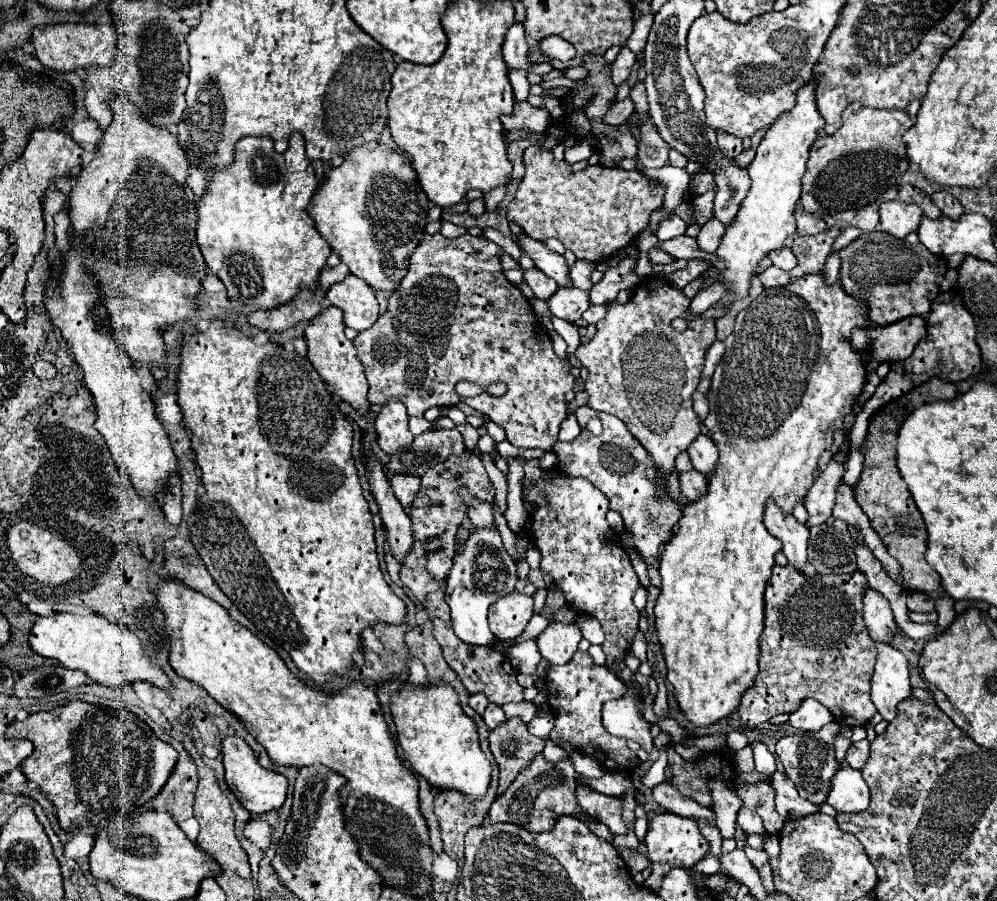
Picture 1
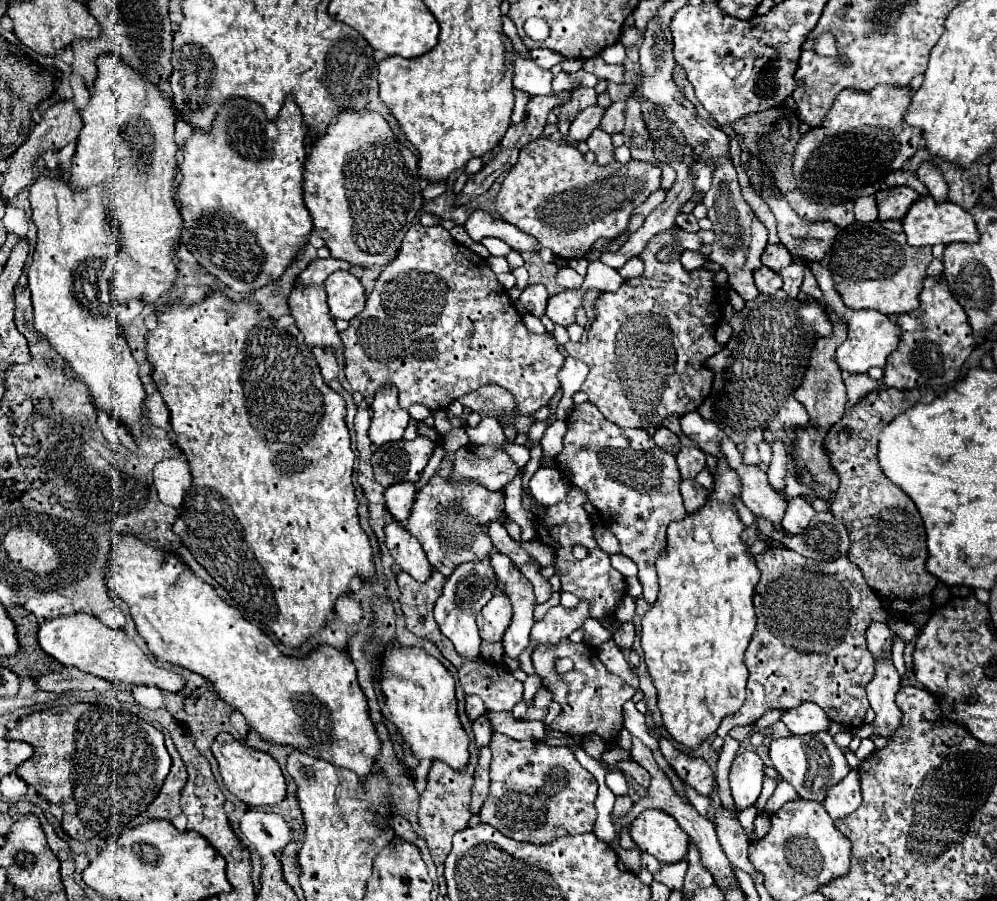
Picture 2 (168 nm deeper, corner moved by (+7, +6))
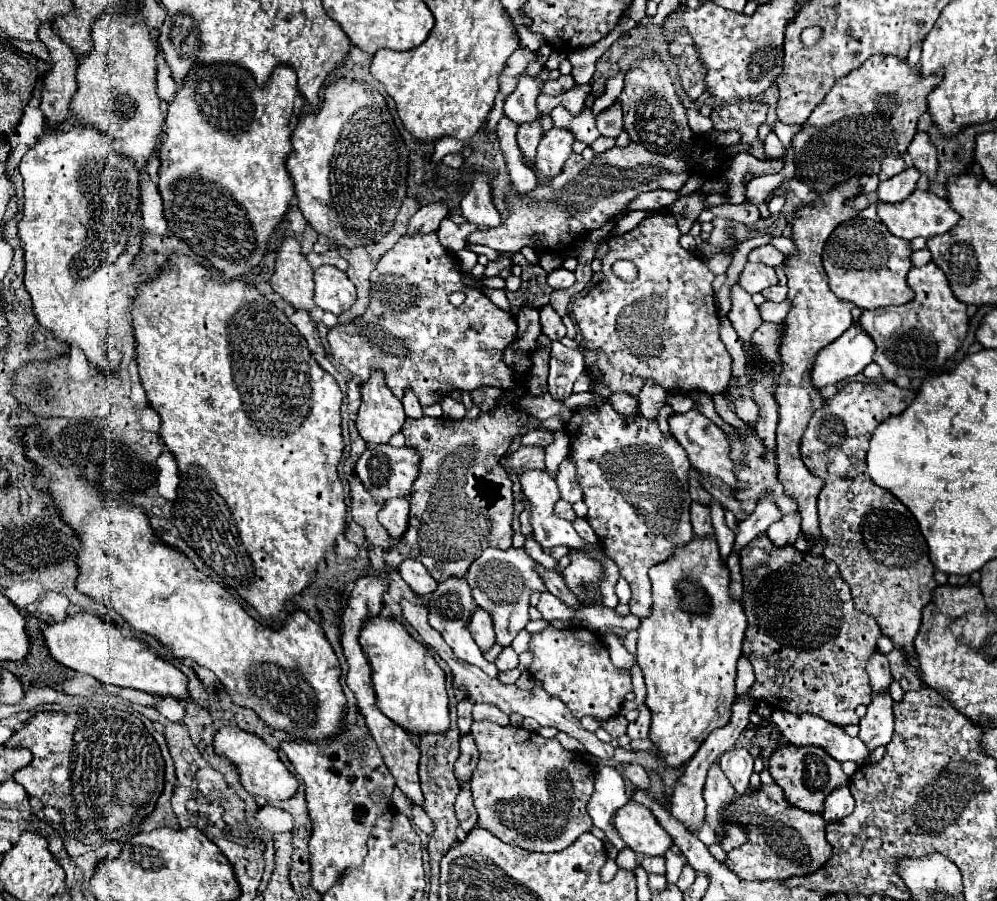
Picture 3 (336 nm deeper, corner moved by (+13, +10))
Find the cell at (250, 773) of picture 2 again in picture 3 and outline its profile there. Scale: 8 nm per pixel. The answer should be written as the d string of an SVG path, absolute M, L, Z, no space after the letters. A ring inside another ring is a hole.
M228 724L216 732L214 748L218 754L228 756L238 766L240 782L246 788L246 792L252 794L254 798L262 798L266 802L272 802L272 800L288 800L296 794L296 790L298 790L296 776L280 762L278 754L256 734L244 732L240 728Z

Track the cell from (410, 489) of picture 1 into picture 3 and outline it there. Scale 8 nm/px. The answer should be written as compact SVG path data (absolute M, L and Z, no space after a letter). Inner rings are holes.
M390 498L390 502L384 504L384 508L378 514L378 520L388 530L392 538L402 538L402 532L406 532L408 526L408 500L406 498Z

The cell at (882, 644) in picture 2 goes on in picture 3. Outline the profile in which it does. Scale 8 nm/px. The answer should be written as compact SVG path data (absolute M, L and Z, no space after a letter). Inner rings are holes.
M874 652L868 666L866 666L866 672L870 676L870 686L872 686L872 692L888 692L888 686L892 684L892 676L890 676L890 668L888 668L888 658Z

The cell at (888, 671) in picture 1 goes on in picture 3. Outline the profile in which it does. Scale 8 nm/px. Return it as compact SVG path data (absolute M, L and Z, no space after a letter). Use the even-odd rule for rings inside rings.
M872 694L872 702L868 704L866 716L860 720L858 738L872 752L878 746L886 746L894 732L894 714L892 714L892 698L890 694Z

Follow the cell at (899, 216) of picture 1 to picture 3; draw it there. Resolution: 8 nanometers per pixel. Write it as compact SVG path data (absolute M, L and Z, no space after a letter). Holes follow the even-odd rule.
M908 166L906 170L902 170L902 174L896 174L894 178L880 182L878 200L890 202L890 204L902 202L910 192L914 192L918 178L920 178L918 170L914 170L914 166Z

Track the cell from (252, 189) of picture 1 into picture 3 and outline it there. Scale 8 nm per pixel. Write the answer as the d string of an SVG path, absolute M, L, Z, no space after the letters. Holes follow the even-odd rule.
M210 64L210 66L194 66L186 78L184 84L176 90L174 100L168 104L166 110L166 118L164 118L164 142L158 148L158 158L160 158L160 170L158 170L158 192L162 194L164 200L164 216L168 220L168 228L180 238L184 240L198 256L208 258L222 274L224 278L240 278L244 272L250 272L262 258L266 252L266 242L270 238L270 234L274 232L274 226L282 222L282 218L286 216L288 208L290 208L290 200L294 196L294 186L292 180L286 172L286 156L290 154L290 116L292 116L292 102L298 94L296 88L296 72L286 66L280 64L272 70L270 78L266 80L264 86L258 86L254 82L254 78L250 76L250 72L242 70L242 66L234 66L234 64Z

